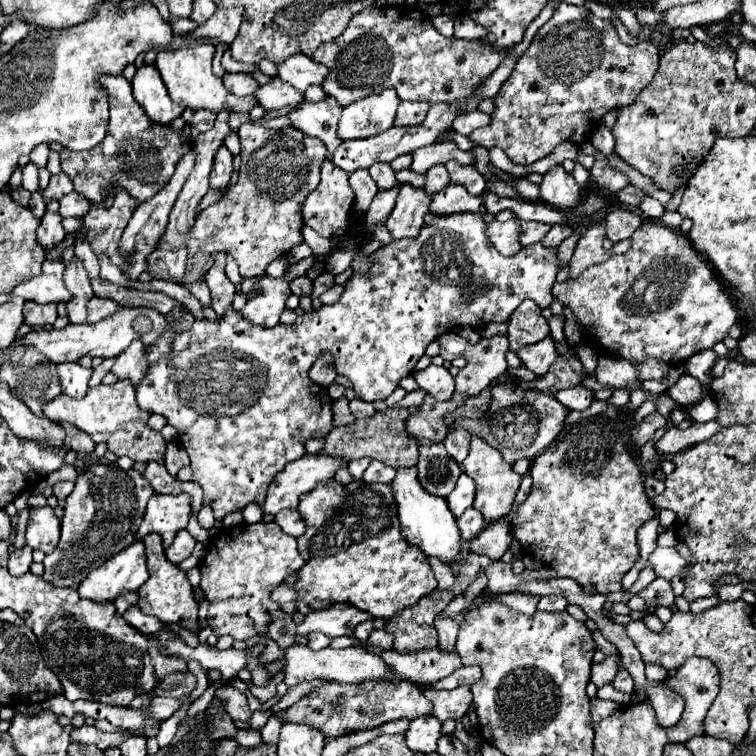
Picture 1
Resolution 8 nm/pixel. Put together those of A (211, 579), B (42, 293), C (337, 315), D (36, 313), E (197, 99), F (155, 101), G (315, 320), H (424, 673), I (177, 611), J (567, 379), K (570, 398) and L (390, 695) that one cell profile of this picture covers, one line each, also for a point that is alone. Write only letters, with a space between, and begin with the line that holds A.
A
B
C G
D
E
F
H
I
J
K
L

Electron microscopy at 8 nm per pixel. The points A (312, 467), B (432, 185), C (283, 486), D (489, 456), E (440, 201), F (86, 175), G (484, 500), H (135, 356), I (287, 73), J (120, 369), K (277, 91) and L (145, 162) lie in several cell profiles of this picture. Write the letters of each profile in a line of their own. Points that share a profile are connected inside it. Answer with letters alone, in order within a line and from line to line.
A C
B
D G
E
F L
H J
I
K

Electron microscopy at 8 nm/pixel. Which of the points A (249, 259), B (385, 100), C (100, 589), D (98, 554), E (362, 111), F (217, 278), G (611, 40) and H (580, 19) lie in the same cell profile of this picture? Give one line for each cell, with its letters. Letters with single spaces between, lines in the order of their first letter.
A
B E
C
D
F
G H

